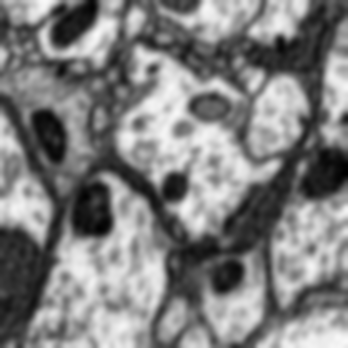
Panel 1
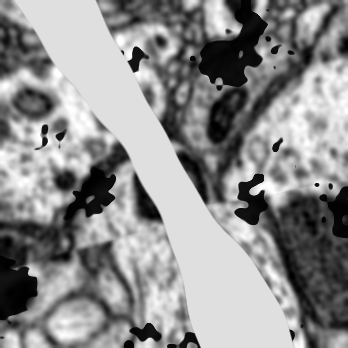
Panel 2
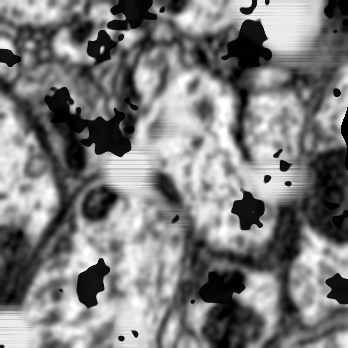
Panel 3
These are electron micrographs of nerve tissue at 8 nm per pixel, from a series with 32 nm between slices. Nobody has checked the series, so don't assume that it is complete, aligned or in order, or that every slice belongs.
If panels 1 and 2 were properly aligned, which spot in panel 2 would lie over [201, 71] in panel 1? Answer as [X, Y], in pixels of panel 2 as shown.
[44, 62]

